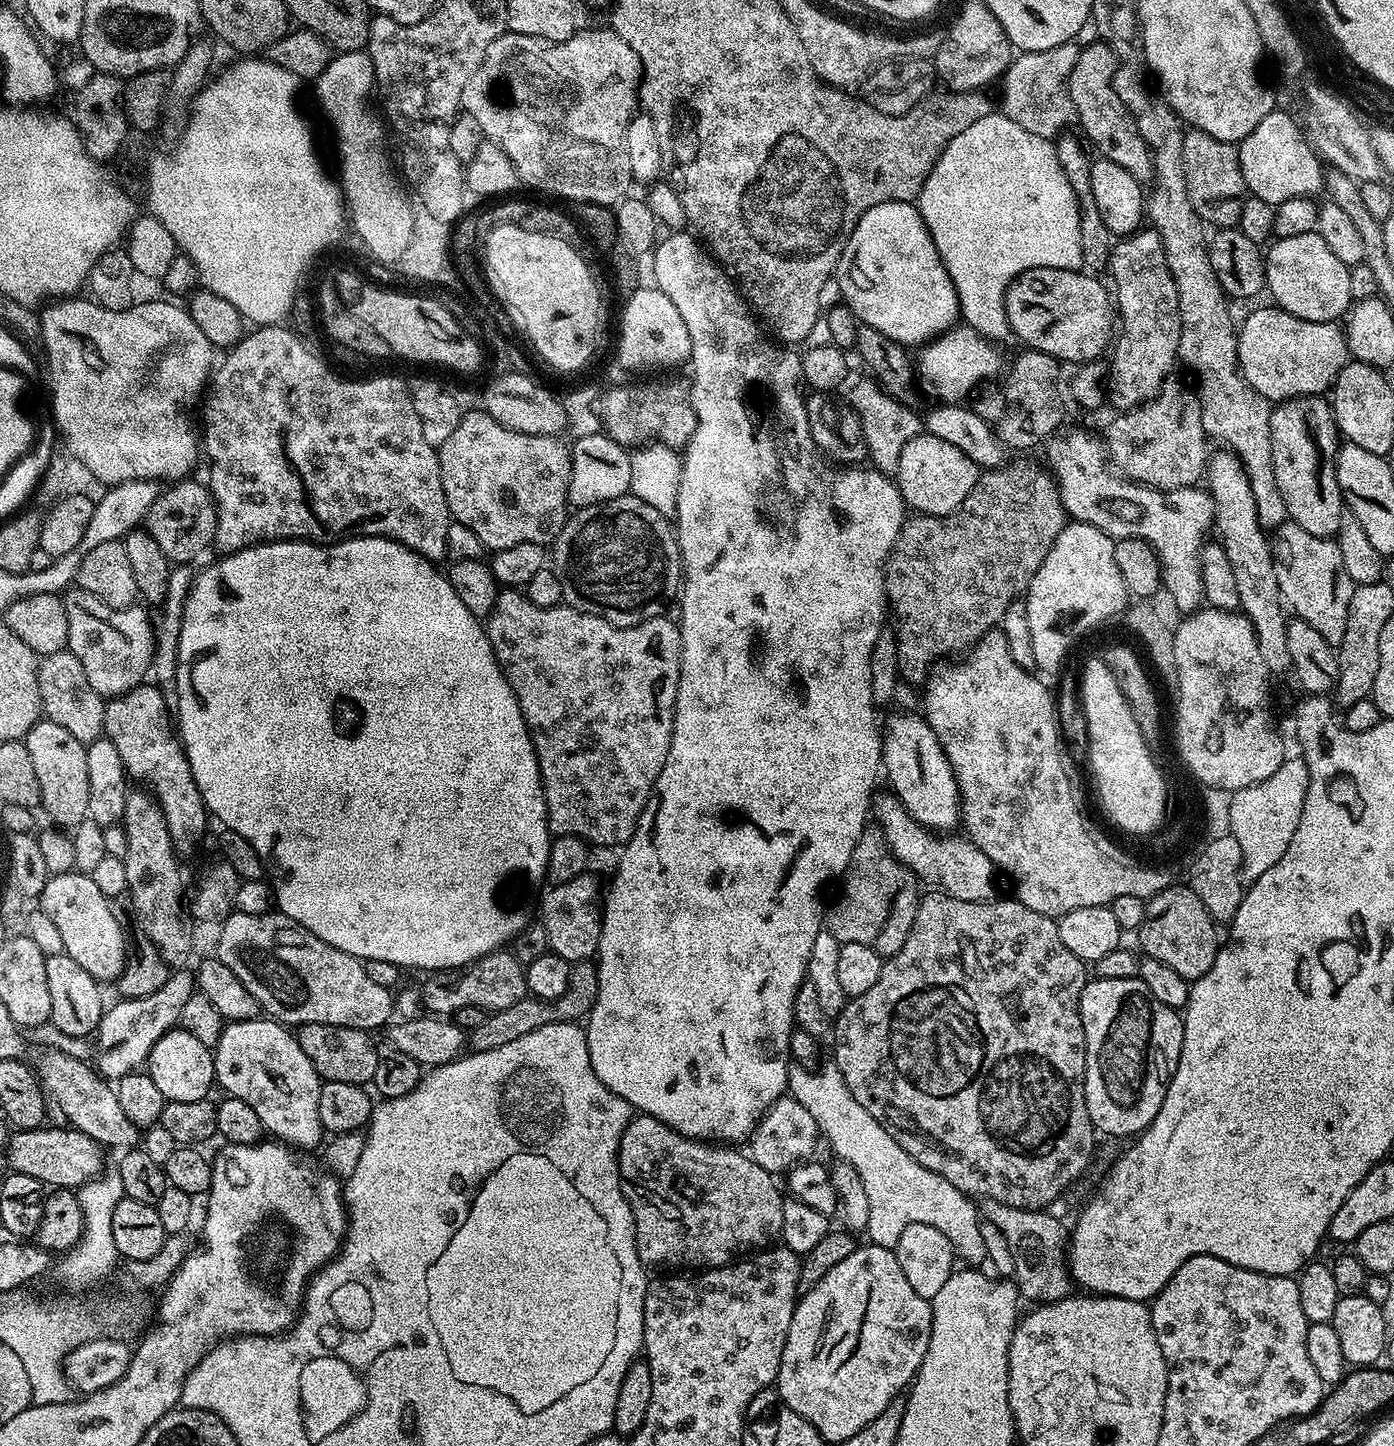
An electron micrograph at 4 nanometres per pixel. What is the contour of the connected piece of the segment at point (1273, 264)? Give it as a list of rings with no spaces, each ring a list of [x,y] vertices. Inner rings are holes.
[[[1316,231],[1281,236],[1267,249],[1264,257],[1266,292],[1276,299],[1273,301],[1284,311],[1306,322],[1331,324],[1339,321],[1354,303],[1350,294],[1348,269],[1349,265],[1343,264],[1330,251],[1330,246],[1322,242],[1322,238]]]

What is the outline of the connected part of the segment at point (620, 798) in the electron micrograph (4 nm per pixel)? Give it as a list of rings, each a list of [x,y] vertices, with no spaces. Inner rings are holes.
[[[504,588],[496,593],[496,604],[492,615],[487,617],[486,631],[490,638],[490,646],[496,655],[498,666],[506,678],[506,682],[514,690],[518,706],[522,710],[522,718],[528,727],[532,745],[536,751],[536,761],[540,767],[540,781],[544,787],[544,801],[548,811],[548,830],[553,837],[577,836],[589,845],[617,844],[623,846],[634,834],[638,818],[652,796],[654,782],[658,782],[658,774],[662,774],[662,766],[666,766],[666,754],[670,754],[672,741],[672,723],[676,713],[676,695],[680,681],[680,626],[675,619],[667,620],[661,614],[644,620],[629,628],[613,628],[612,623],[601,616],[589,612],[580,612],[576,608],[559,606],[560,608],[543,608],[540,604],[532,604],[523,591]]]

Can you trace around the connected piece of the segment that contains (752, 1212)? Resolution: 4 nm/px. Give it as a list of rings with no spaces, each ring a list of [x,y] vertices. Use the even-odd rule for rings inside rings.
[[[643,1114],[633,1115],[624,1127],[620,1148],[616,1151],[620,1190],[636,1223],[638,1258],[649,1269],[660,1268],[663,1264],[668,1270],[721,1268],[753,1250],[763,1249],[772,1242],[767,1240],[780,1236],[785,1197],[780,1196],[777,1177],[762,1170],[751,1156],[736,1148],[739,1147],[724,1142],[692,1140],[666,1126],[666,1122]]]

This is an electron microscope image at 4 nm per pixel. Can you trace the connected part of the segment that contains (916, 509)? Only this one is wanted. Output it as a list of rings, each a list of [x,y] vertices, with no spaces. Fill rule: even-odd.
[[[921,434],[906,442],[902,458],[898,458],[894,479],[905,505],[913,513],[945,516],[964,501],[970,490],[974,490],[974,482],[980,474],[981,469],[970,457],[962,454],[958,446],[950,446],[950,442],[942,442],[942,438]]]

